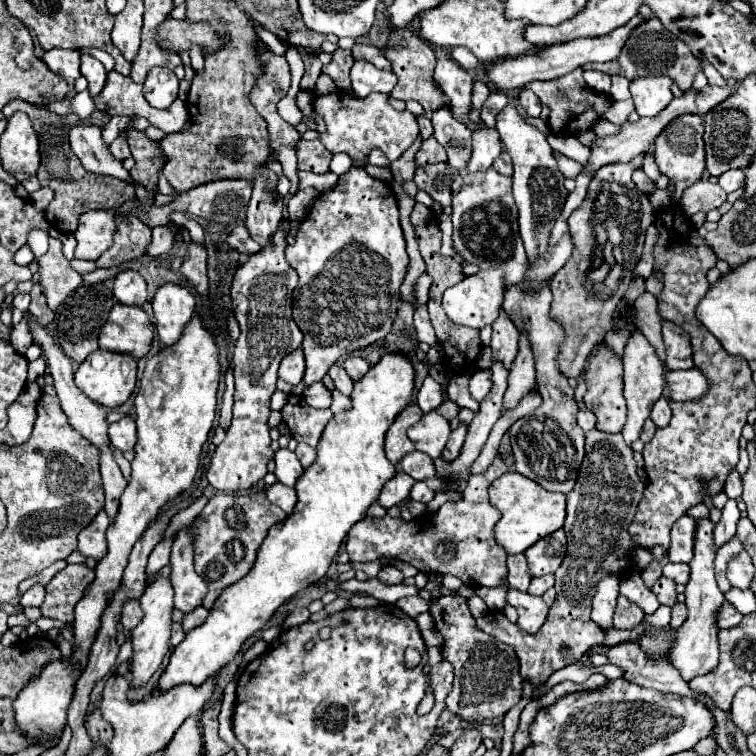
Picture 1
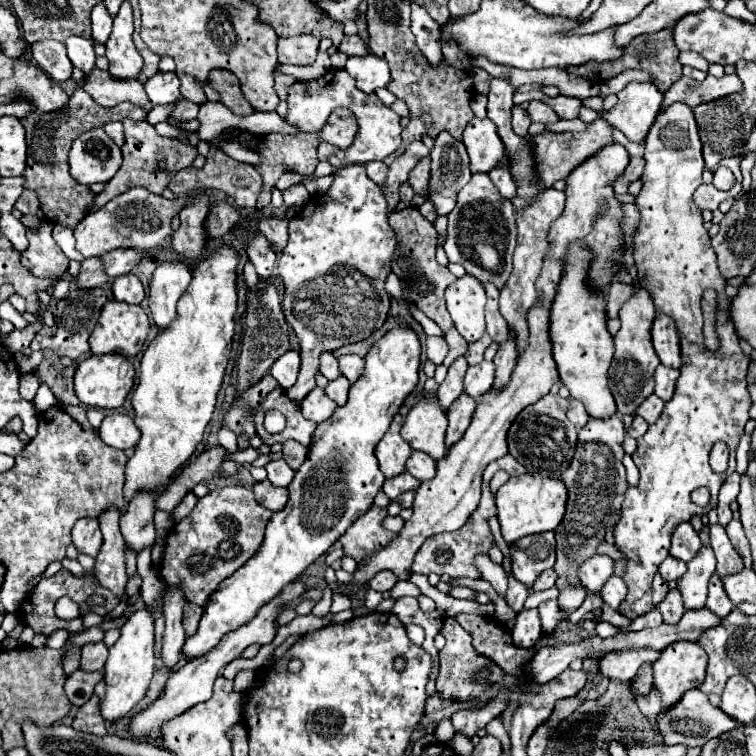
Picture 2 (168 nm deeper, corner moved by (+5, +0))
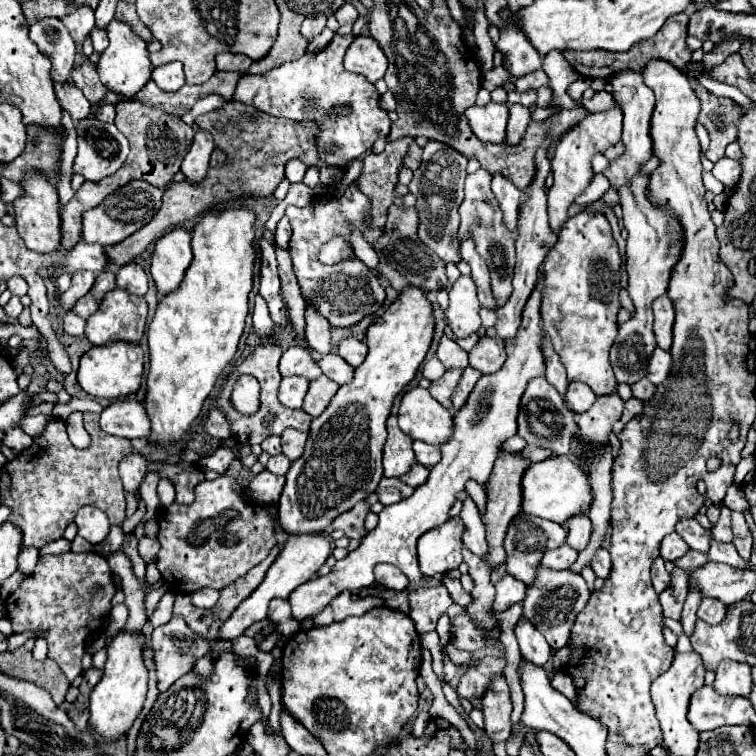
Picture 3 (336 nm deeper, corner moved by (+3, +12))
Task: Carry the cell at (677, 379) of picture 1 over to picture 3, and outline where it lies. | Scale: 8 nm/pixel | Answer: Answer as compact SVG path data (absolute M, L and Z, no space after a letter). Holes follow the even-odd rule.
M655 348L651 360L649 360L649 368L647 368L647 378L657 386L661 382L665 382L671 376L673 370L673 358L669 352Z

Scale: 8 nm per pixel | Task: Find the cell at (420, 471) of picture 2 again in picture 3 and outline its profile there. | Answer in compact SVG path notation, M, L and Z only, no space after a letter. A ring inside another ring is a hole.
M413 442L413 450L415 450L415 460L423 464L425 468L433 468L441 460L439 446L425 444L425 442Z

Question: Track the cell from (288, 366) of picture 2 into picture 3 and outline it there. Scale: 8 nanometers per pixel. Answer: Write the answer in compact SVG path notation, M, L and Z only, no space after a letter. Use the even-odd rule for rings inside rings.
M291 346L283 352L279 362L279 372L281 376L305 376L307 380L315 380L321 376L321 368L301 346Z

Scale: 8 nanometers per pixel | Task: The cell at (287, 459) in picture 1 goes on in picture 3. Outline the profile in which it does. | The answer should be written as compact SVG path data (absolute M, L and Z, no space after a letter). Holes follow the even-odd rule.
M277 454L277 456L271 456L271 460L267 462L267 470L273 474L287 474L289 464L291 460L285 454Z

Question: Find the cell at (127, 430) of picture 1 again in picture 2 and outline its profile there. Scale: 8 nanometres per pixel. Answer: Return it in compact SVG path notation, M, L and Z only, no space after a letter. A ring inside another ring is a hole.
M111 414L103 418L99 426L99 436L105 444L119 450L127 450L127 448L135 448L141 434L133 418L129 418L127 414Z

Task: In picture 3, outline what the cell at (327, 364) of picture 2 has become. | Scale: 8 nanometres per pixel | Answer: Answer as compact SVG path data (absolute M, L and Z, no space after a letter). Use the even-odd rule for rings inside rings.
M307 304L305 310L305 320L307 320L307 342L311 348L315 348L317 352L321 352L323 356L331 352L331 326L325 318L319 316L319 312Z

